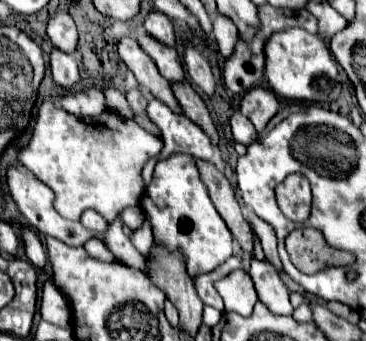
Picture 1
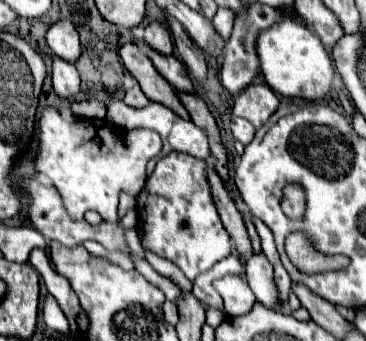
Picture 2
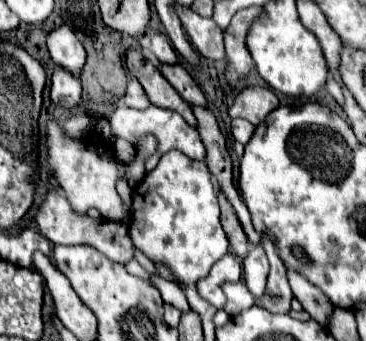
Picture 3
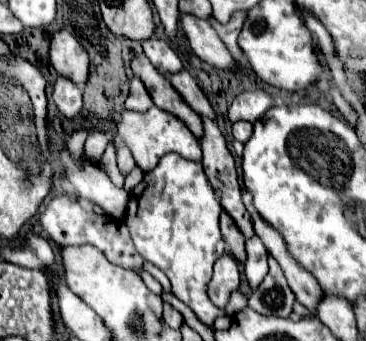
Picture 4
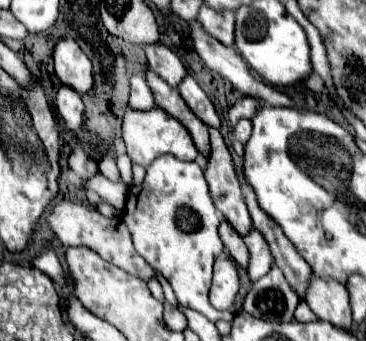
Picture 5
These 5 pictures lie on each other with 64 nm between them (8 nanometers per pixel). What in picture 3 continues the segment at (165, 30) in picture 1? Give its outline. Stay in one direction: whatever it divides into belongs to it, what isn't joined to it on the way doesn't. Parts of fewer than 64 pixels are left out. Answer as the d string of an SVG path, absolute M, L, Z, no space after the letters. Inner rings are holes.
M156 32L154 36L142 36L140 44L142 44L142 48L150 50L162 64L176 64L178 62L176 50L172 48L168 36L162 32Z

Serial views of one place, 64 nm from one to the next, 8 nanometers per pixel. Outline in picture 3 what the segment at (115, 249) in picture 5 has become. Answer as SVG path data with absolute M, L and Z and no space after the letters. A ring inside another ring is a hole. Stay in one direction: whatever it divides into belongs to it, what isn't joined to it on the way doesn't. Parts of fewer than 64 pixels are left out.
M50 186L44 194L42 204L38 206L38 212L34 216L38 230L42 236L46 236L50 242L54 244L64 244L64 246L74 246L74 244L88 244L94 246L96 250L100 250L102 254L106 254L110 260L114 262L128 262L132 258L132 240L128 234L128 226L124 222L110 222L104 218L90 218L90 216L80 216L76 212L72 212L68 200L64 198L64 194L56 188Z

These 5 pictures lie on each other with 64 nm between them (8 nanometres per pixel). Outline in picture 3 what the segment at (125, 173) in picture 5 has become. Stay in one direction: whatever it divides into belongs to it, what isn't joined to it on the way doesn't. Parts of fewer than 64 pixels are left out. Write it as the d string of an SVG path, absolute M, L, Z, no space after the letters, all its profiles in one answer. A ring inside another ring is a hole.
M117 138L114 143L114 155L122 162L131 162L134 158L133 146L124 139Z

